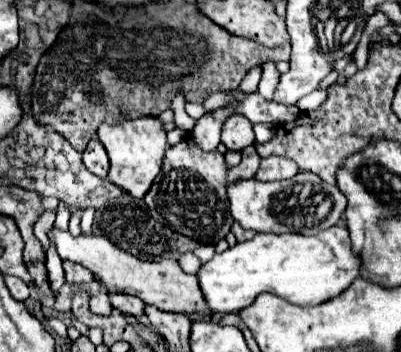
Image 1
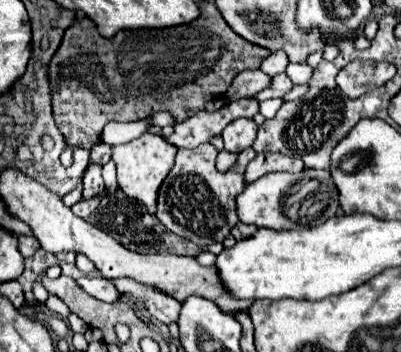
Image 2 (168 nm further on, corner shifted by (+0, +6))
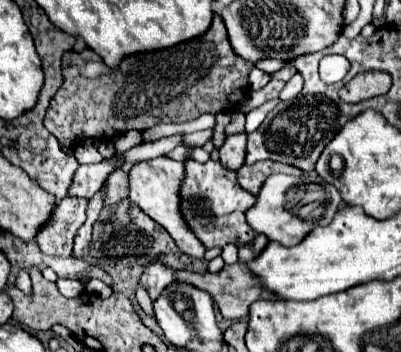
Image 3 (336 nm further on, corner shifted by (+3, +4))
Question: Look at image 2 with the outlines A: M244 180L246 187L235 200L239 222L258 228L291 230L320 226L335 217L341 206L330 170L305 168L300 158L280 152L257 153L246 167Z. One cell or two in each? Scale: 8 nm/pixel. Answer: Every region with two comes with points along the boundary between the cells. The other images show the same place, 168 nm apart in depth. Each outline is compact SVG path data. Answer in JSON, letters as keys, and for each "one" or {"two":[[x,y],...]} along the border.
{"A":{"two":[[305,168],[298,172],[267,172],[246,184]]}}

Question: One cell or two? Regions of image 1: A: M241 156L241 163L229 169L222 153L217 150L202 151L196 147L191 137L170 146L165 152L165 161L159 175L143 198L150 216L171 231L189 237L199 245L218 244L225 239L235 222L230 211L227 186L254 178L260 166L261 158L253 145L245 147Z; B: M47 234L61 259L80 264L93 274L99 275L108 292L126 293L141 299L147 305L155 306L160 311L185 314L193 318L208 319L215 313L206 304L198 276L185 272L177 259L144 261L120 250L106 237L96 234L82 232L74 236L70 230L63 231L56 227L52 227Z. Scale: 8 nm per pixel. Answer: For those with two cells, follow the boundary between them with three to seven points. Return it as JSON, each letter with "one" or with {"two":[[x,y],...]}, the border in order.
{"A":"one","B":"one"}

